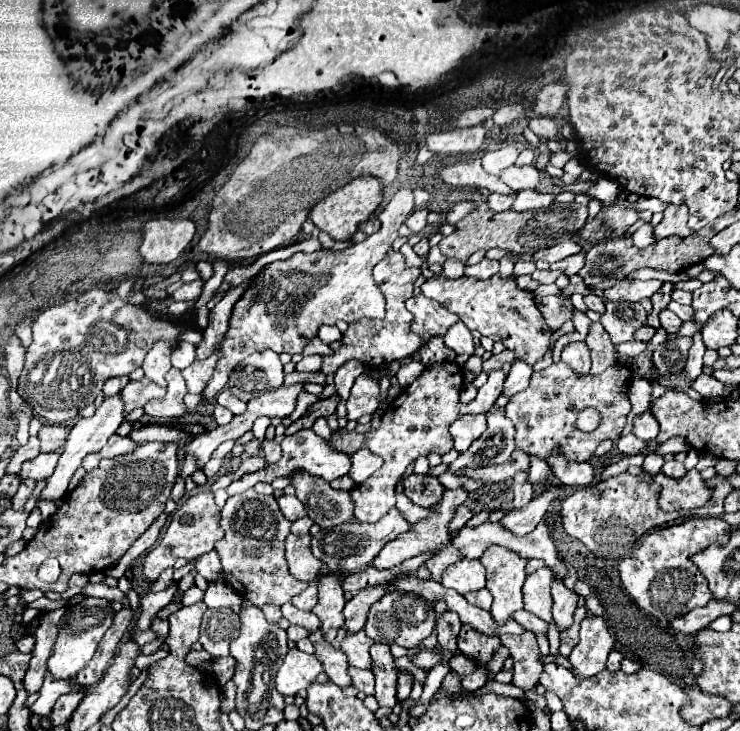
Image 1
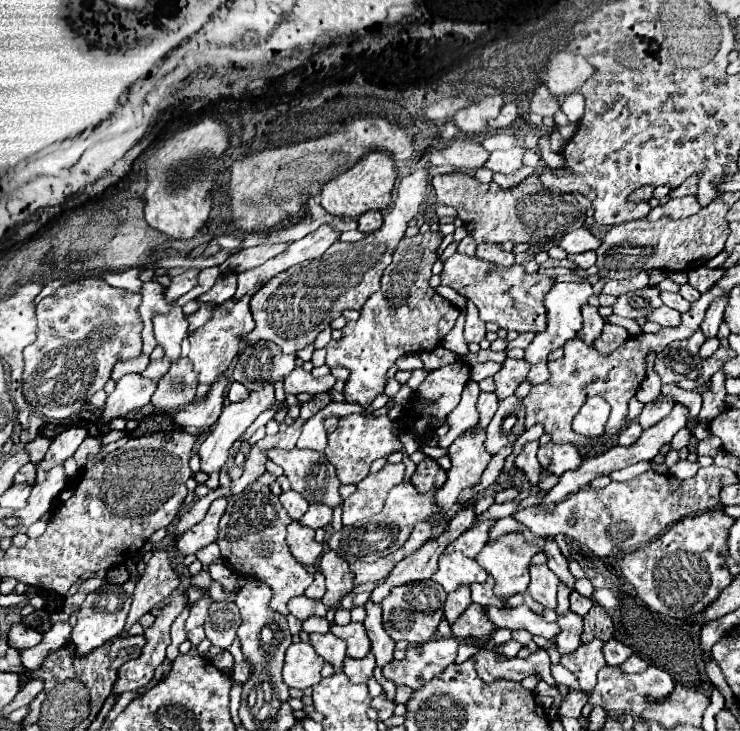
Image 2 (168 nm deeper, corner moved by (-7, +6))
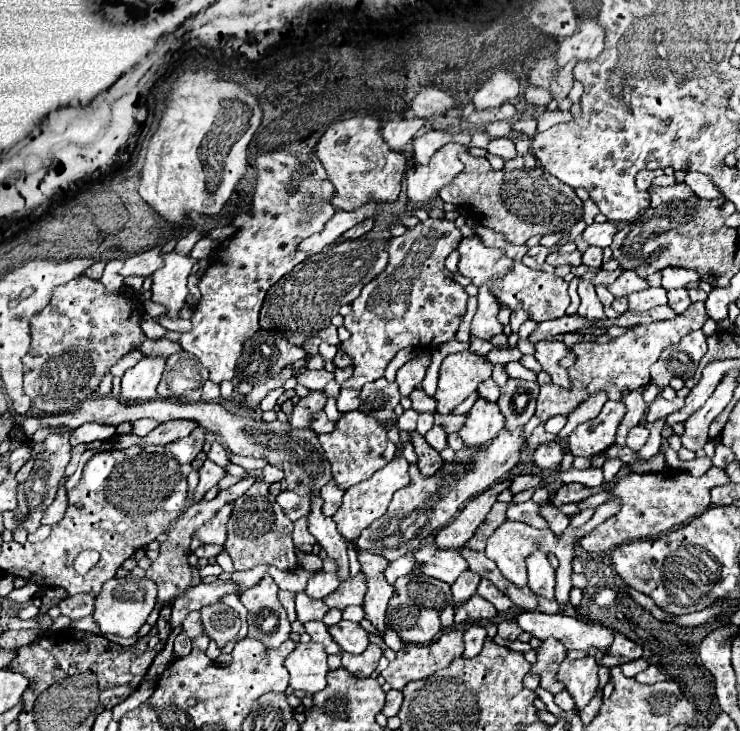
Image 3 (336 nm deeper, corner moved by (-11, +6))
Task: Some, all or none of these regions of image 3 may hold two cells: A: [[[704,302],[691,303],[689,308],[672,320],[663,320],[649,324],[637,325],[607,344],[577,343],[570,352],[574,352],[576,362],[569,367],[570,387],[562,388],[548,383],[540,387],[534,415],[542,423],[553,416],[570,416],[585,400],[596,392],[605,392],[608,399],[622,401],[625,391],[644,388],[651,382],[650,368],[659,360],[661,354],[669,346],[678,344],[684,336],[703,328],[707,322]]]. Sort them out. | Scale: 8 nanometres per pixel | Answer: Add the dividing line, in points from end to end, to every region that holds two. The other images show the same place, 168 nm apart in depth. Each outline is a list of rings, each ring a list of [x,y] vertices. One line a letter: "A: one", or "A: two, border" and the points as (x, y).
A: one

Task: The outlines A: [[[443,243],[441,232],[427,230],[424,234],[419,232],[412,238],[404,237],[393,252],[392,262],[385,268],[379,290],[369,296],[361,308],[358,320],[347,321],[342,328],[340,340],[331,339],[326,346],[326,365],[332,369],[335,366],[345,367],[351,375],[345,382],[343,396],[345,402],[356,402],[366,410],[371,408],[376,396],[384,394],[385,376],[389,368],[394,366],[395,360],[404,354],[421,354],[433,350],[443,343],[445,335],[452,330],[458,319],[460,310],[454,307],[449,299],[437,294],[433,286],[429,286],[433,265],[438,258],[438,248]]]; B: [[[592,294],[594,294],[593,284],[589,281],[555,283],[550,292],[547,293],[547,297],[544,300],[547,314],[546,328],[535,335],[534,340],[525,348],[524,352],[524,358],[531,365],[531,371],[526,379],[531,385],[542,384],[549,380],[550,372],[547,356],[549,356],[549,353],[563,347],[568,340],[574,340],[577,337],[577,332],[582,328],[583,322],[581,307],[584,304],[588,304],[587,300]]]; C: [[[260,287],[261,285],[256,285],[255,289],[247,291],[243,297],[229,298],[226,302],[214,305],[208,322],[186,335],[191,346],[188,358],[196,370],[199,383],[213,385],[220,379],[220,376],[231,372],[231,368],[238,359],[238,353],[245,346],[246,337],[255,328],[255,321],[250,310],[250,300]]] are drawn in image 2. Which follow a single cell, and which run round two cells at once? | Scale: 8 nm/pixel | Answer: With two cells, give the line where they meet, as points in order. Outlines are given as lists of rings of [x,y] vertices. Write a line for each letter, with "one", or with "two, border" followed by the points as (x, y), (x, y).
A: one
B: one
C: one

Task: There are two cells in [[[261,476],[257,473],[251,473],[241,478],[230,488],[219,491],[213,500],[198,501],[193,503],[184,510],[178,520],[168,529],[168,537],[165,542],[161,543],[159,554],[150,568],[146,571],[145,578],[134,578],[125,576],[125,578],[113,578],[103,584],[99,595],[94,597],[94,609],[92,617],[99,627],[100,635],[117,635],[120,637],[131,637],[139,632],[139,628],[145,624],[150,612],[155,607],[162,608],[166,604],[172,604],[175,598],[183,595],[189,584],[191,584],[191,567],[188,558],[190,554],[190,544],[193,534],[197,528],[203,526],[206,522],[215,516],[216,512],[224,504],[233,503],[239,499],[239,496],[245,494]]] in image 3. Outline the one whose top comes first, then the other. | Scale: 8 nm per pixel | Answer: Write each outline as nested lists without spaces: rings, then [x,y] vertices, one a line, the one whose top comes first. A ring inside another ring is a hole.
[[[251,473],[241,478],[233,484],[230,488],[219,491],[217,496],[213,500],[198,501],[198,503],[193,503],[184,510],[183,514],[179,516],[178,520],[172,525],[172,528],[168,529],[168,537],[165,542],[161,543],[159,554],[153,562],[151,562],[150,568],[146,571],[146,577],[154,581],[156,584],[157,597],[156,597],[156,607],[162,608],[166,604],[172,604],[175,598],[179,595],[183,595],[187,589],[189,589],[189,584],[191,584],[191,567],[189,566],[188,558],[190,554],[190,544],[193,534],[197,531],[197,528],[203,526],[206,522],[211,520],[212,516],[215,516],[216,512],[224,504],[233,503],[235,500],[239,499],[239,496],[245,494],[257,480],[260,480],[261,476],[257,473]]]
[[[113,578],[103,584],[99,595],[94,597],[92,617],[99,627],[100,635],[131,637],[139,632],[150,612],[156,607],[157,590],[154,581],[145,578]]]

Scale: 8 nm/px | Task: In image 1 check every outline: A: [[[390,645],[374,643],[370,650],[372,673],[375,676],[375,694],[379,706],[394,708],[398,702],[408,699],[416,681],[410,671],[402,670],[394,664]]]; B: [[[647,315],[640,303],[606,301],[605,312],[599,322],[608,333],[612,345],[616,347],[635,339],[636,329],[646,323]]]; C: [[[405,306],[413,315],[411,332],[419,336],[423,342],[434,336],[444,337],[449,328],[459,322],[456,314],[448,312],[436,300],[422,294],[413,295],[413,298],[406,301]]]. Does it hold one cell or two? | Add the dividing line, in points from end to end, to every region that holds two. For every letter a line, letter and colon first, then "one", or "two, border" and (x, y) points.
A: two, border (400, 671), (396, 679), (396, 696), (399, 700)
B: one
C: one

